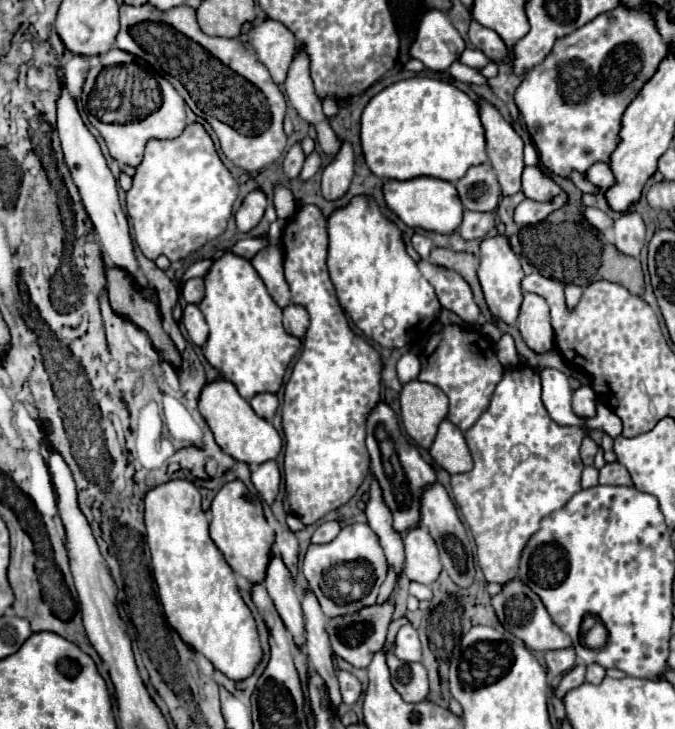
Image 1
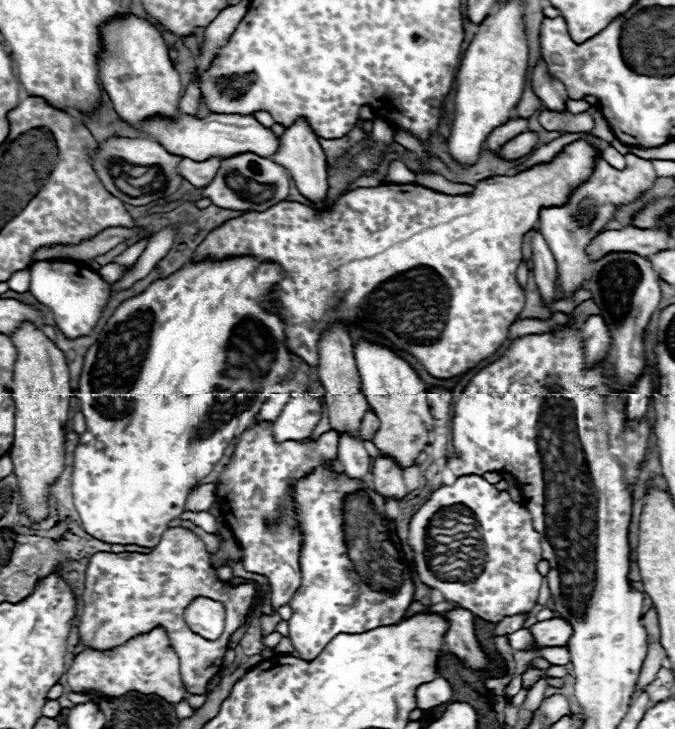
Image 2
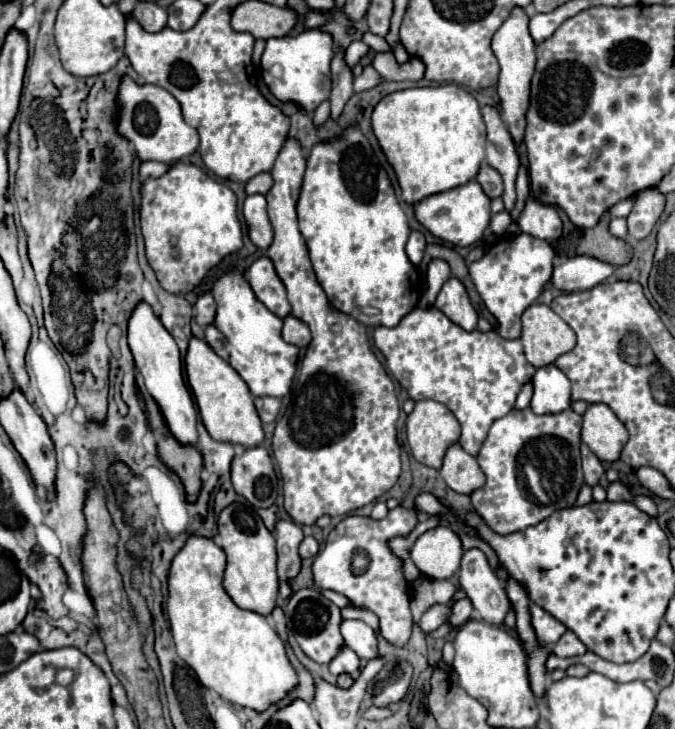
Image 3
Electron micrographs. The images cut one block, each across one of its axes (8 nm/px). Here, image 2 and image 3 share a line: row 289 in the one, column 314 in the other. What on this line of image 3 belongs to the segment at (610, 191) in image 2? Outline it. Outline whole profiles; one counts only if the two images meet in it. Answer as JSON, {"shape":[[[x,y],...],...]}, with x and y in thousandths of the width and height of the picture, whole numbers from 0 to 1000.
{"shape":[[[587,694],[566,713],[519,708],[507,713],[486,735],[483,749],[465,765],[465,798],[474,809],[495,809],[519,820],[527,834],[545,834],[563,848],[563,870],[587,886],[599,886],[607,875],[610,842],[604,820],[607,807],[596,790],[593,768],[578,757],[572,741],[604,733],[619,719],[616,700]]]}

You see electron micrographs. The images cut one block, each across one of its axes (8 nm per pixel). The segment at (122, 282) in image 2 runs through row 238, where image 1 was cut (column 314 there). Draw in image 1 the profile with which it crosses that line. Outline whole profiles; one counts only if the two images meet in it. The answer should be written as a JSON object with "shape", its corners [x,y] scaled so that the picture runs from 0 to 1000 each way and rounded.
{"shape":[[[465,206],[465,209],[453,217],[453,222],[450,222],[450,230],[447,230],[447,236],[444,236],[444,244],[447,244],[447,247],[462,244],[462,241],[474,233],[474,225],[477,225],[474,211],[471,211],[471,206]]]}

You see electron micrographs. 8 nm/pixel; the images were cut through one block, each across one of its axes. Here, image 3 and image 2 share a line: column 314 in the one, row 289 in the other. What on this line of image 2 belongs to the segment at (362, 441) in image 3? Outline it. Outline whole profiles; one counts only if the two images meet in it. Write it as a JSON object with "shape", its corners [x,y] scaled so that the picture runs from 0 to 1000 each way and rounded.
{"shape":[[[853,192],[844,200],[839,200],[839,206],[830,214],[824,214],[818,222],[812,222],[812,225],[788,228],[785,233],[776,233],[776,236],[770,236],[764,241],[729,241],[729,244],[720,244],[720,247],[714,247],[714,250],[708,250],[702,255],[699,266],[681,266],[681,269],[664,269],[664,266],[655,266],[655,263],[646,263],[646,261],[637,261],[637,258],[628,258],[628,255],[619,255],[619,252],[563,252],[557,258],[527,258],[527,261],[519,261],[510,269],[504,269],[492,285],[483,285],[477,291],[465,288],[459,283],[441,280],[441,277],[424,277],[421,274],[421,277],[397,285],[394,291],[367,291],[361,296],[338,302],[326,313],[314,316],[305,324],[305,329],[290,340],[284,359],[293,359],[293,357],[308,354],[308,351],[311,354],[332,354],[332,351],[370,348],[370,351],[403,357],[403,359],[415,362],[427,376],[406,398],[409,401],[409,412],[415,414],[415,428],[412,431],[427,444],[424,447],[427,477],[436,486],[441,486],[459,502],[471,502],[474,499],[471,469],[474,469],[477,455],[489,444],[504,439],[516,453],[519,453],[521,444],[524,447],[530,444],[533,453],[542,453],[548,458],[548,466],[554,466],[554,469],[560,469],[560,472],[566,472],[572,477],[581,477],[587,483],[596,480],[596,483],[610,486],[631,505],[631,510],[637,516],[643,516],[643,519],[673,519],[673,516],[681,516],[681,513],[699,508],[702,502],[708,502],[720,491],[732,488],[732,483],[750,469],[753,450],[767,436],[770,425],[776,422],[776,412],[779,412],[776,398],[764,387],[764,370],[767,370],[767,365],[773,359],[773,326],[776,326],[776,321],[782,316],[788,316],[794,310],[800,285],[833,283],[841,274],[844,263],[877,239],[880,214],[883,211],[886,211],[886,206],[880,206],[874,198],[868,198],[868,192]]]}

